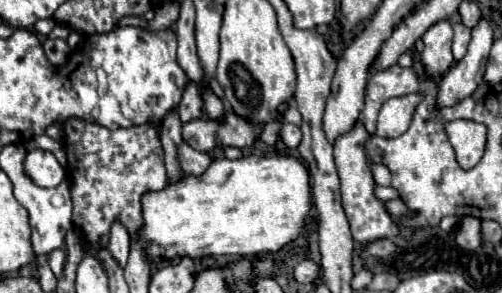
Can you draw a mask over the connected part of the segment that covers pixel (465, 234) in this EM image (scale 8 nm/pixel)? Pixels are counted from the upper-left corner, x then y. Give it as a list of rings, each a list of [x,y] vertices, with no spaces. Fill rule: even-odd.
[[[471,216],[463,218],[455,240],[459,246],[463,246],[463,250],[477,250],[481,246],[481,220]]]

